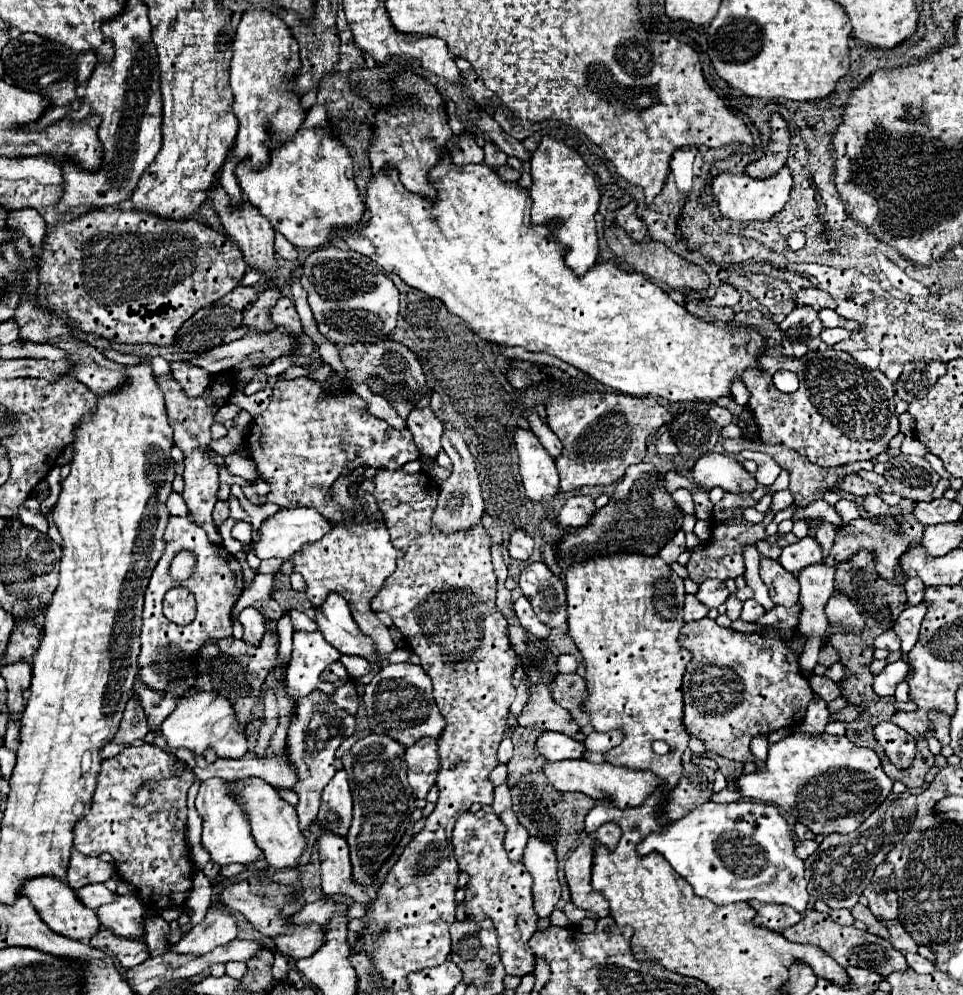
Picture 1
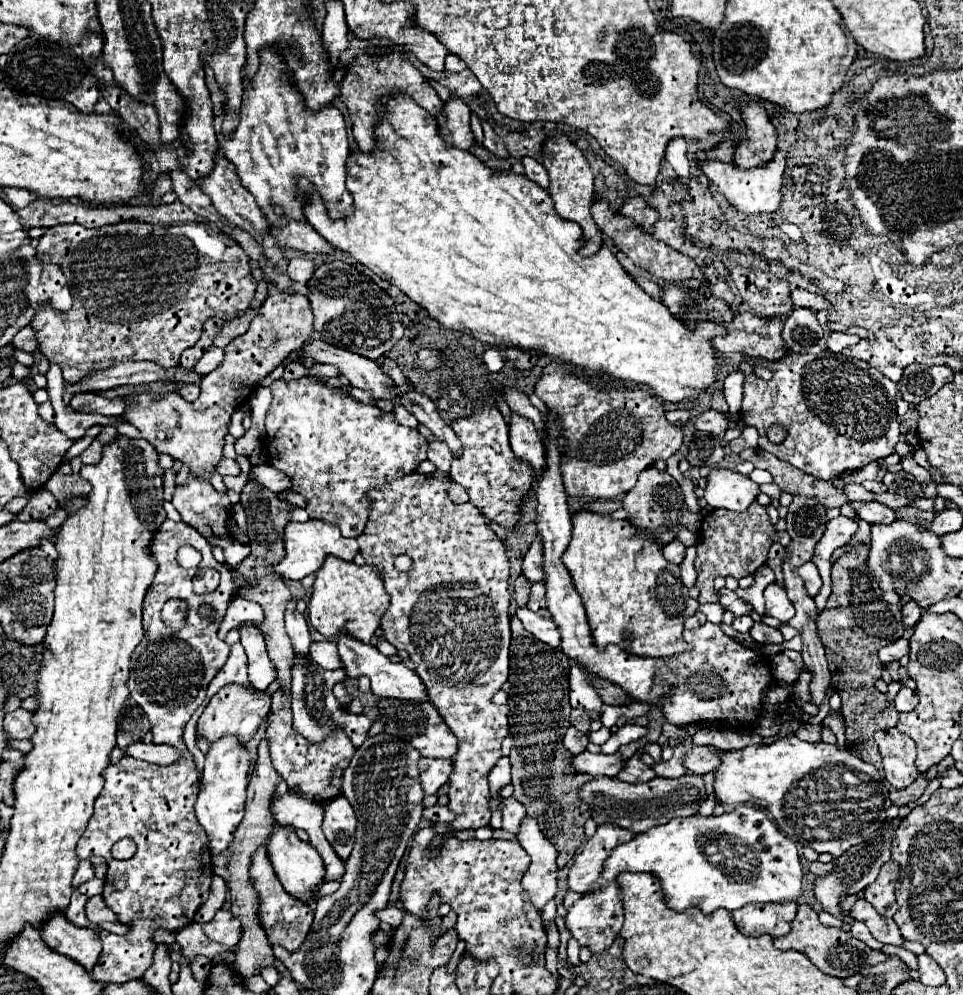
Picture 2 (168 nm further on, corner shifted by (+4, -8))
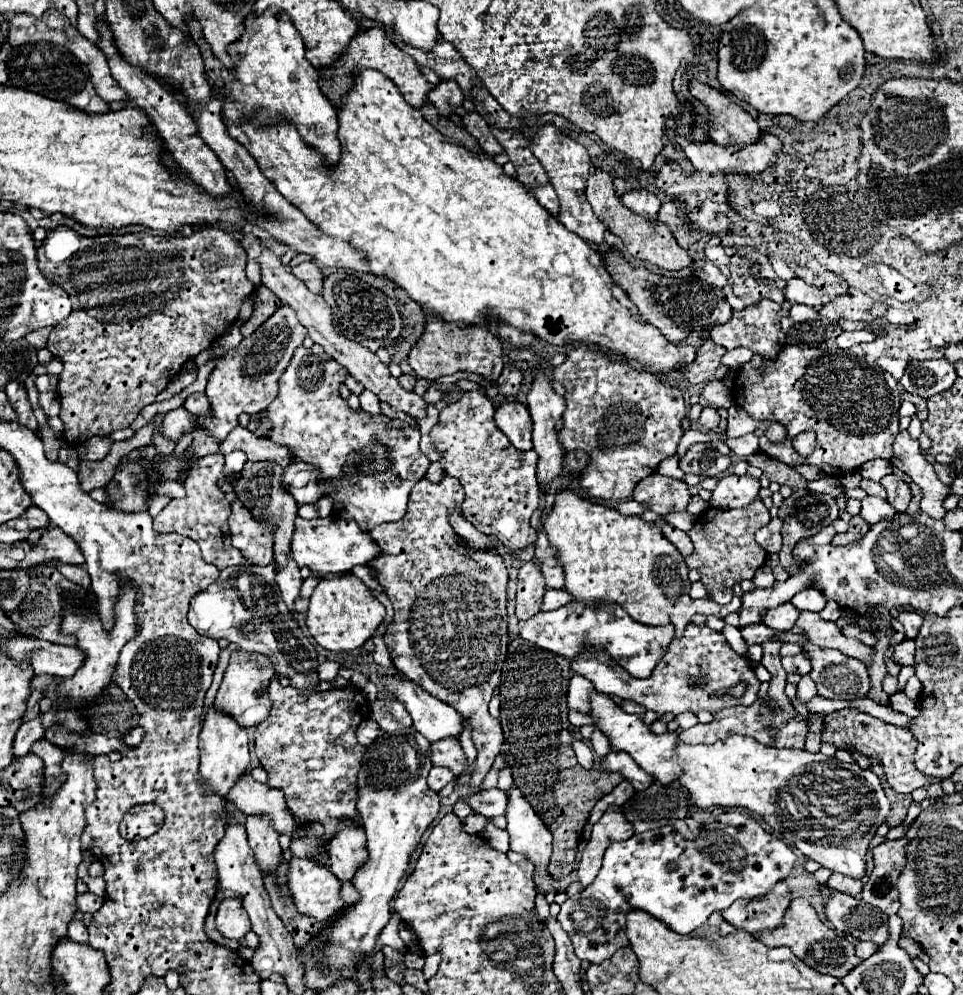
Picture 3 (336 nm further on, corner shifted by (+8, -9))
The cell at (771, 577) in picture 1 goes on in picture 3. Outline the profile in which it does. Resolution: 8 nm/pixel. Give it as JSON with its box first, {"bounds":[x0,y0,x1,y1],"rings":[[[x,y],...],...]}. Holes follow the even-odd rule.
{"bounds":[763,603,799,631],"rings":[[[781,603],[779,607],[775,607],[775,609],[771,609],[771,611],[765,613],[763,623],[767,627],[779,629],[779,631],[789,631],[795,625],[797,615],[799,615],[799,611],[791,603]]]}

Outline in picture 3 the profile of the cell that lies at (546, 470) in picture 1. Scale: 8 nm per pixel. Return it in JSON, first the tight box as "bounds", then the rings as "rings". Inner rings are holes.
{"bounds":[495,401,533,451],"rings":[[[503,401],[495,411],[495,423],[507,435],[511,445],[519,451],[533,449],[531,443],[531,415],[521,401]]]}

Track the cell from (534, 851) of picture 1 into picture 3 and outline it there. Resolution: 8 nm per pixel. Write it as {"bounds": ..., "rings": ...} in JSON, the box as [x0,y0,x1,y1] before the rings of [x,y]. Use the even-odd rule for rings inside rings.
{"bounds":[505,787,553,893],"rings":[[[513,787],[507,795],[509,795],[509,807],[507,807],[505,817],[507,817],[507,833],[511,837],[511,849],[525,855],[525,859],[529,859],[531,863],[535,863],[535,873],[533,873],[535,889],[541,893],[549,893],[553,889],[553,877],[547,871],[549,859],[551,859],[551,841],[553,841],[551,833],[547,831],[547,827],[543,827],[543,821],[539,821],[539,817],[535,815],[535,811],[527,803],[527,799],[523,799],[523,795],[519,795],[517,787]]]}

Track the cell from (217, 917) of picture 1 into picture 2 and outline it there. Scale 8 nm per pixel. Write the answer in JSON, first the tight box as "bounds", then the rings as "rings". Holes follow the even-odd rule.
{"bounds":[203,910,241,946],"rings":[[[219,910],[211,922],[203,924],[203,932],[215,942],[235,946],[241,934],[241,922],[229,910]]]}

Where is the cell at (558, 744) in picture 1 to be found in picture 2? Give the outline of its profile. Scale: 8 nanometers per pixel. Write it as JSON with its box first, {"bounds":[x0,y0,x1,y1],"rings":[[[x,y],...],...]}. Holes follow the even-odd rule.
{"bounds":[571,752,625,776],"rings":[[[583,752],[571,760],[577,772],[587,772],[591,776],[617,776],[625,768],[621,752],[615,754],[591,754]]]}

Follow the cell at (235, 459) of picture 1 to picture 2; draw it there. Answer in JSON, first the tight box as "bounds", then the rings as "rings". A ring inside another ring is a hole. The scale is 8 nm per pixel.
{"bounds":[251,464,291,494],"rings":[[[271,464],[253,466],[253,468],[251,468],[251,478],[259,480],[261,486],[273,490],[275,494],[279,494],[279,492],[289,492],[289,490],[291,490],[291,480],[289,480],[283,472],[275,470]]]}

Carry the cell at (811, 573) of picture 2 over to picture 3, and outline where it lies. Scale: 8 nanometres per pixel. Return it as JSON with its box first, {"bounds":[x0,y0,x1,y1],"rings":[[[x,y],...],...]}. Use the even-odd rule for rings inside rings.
{"bounds":[791,587,825,611],"rings":[[[805,587],[791,599],[791,603],[799,611],[821,611],[825,607],[825,595],[821,595],[815,587]]]}

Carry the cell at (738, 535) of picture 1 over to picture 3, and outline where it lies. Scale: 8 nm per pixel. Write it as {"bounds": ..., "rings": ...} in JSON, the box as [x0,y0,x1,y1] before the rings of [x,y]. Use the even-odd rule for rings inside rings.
{"bounds":[687,499,769,605],"rings":[[[755,499],[743,509],[713,509],[709,507],[703,517],[695,519],[693,529],[689,531],[689,539],[695,545],[691,557],[687,557],[687,567],[697,569],[701,573],[701,583],[707,589],[707,597],[725,605],[733,597],[733,585],[751,579],[755,571],[765,563],[767,551],[757,545],[755,531],[769,523],[769,511],[761,499]]]}

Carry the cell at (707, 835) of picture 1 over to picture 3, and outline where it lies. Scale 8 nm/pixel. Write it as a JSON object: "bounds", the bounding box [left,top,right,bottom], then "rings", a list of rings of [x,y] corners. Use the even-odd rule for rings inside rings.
{"bounds":[557,809,795,963],"rings":[[[737,809],[725,811],[715,817],[717,827],[711,827],[711,818],[697,822],[691,817],[679,819],[673,825],[665,825],[653,831],[635,833],[627,841],[611,843],[603,857],[603,867],[595,881],[587,885],[581,893],[569,897],[557,915],[557,921],[567,931],[575,955],[589,963],[601,963],[609,959],[619,947],[629,945],[625,937],[625,913],[629,909],[643,909],[653,917],[667,923],[677,933],[691,933],[701,927],[711,913],[725,911],[737,899],[753,899],[767,895],[779,881],[787,879],[793,865],[795,853],[781,839],[767,833],[761,823],[751,815],[745,815]]]}

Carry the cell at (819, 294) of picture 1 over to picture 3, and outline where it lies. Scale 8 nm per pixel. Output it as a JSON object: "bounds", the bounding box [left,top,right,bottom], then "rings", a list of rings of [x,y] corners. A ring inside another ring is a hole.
{"bounds":[785,277,829,309],"rings":[[[797,277],[787,283],[787,287],[785,287],[785,299],[789,303],[803,303],[803,305],[811,305],[815,309],[829,303],[829,297],[821,289],[811,287],[811,285],[807,285],[805,281],[801,281]]]}

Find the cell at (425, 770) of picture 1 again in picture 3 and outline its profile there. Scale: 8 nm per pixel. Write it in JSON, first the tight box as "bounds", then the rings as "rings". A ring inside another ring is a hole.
{"bounds":[427,767,453,791],"rings":[[[433,767],[433,769],[429,771],[429,777],[427,777],[429,789],[439,791],[439,789],[443,789],[449,781],[453,781],[453,775],[451,775],[451,771],[449,771],[447,767]]]}

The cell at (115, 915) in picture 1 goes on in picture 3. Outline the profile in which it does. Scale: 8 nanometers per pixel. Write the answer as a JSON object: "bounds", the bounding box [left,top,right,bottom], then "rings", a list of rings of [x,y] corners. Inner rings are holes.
{"bounds":[77,893,103,913],"rings":[[[83,893],[83,895],[77,895],[77,907],[83,911],[83,913],[95,913],[103,903],[103,897],[97,897],[93,893]]]}

